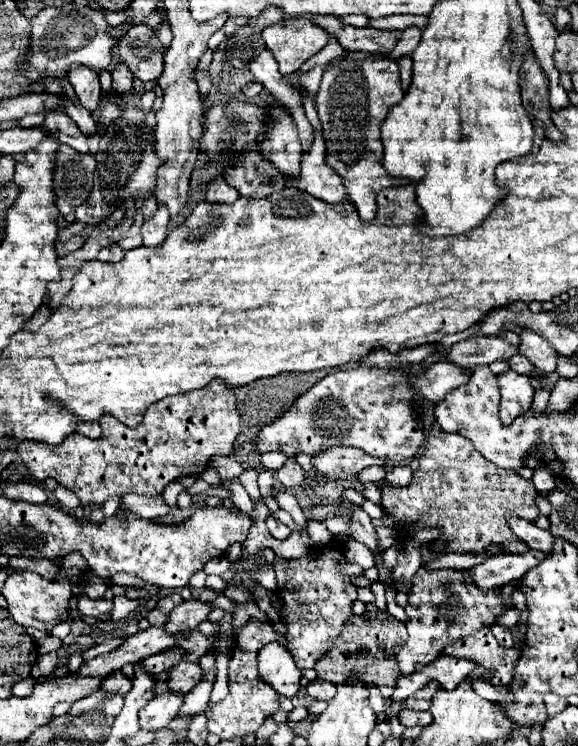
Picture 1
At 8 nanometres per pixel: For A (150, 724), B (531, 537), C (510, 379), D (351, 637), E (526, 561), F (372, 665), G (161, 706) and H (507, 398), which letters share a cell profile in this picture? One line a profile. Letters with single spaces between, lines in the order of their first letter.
A G
B
C H
D F
E

